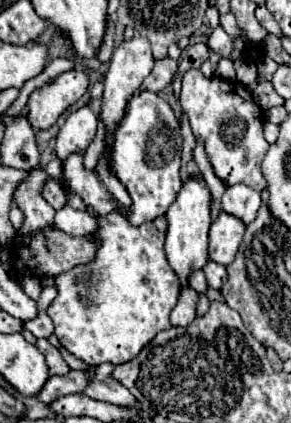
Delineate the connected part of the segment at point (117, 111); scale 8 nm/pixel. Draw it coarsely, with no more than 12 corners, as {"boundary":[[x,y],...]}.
{"boundary":[[142,35],[114,49],[104,77],[102,113],[108,127],[120,123],[134,89],[154,67]]}

